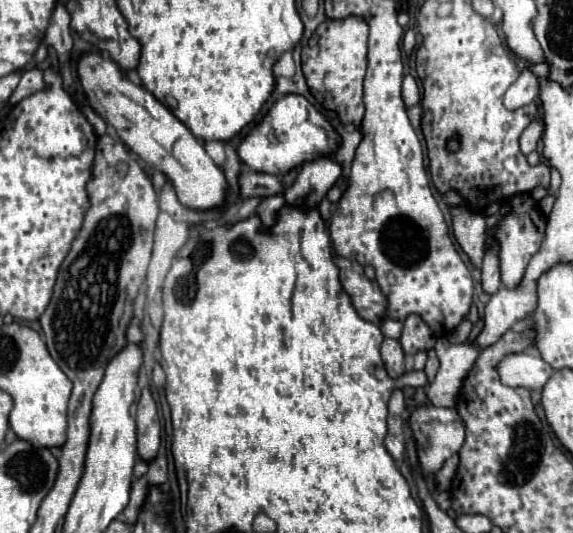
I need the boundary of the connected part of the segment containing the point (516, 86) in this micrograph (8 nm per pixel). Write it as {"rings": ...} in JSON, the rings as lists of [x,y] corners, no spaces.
{"rings":[[[528,65],[520,73],[520,77],[508,87],[508,91],[504,95],[504,105],[510,111],[514,111],[518,107],[524,107],[524,105],[528,105],[532,101],[536,101],[538,95],[540,95],[540,79],[536,77],[536,73],[532,73],[530,67],[532,65]]]}

